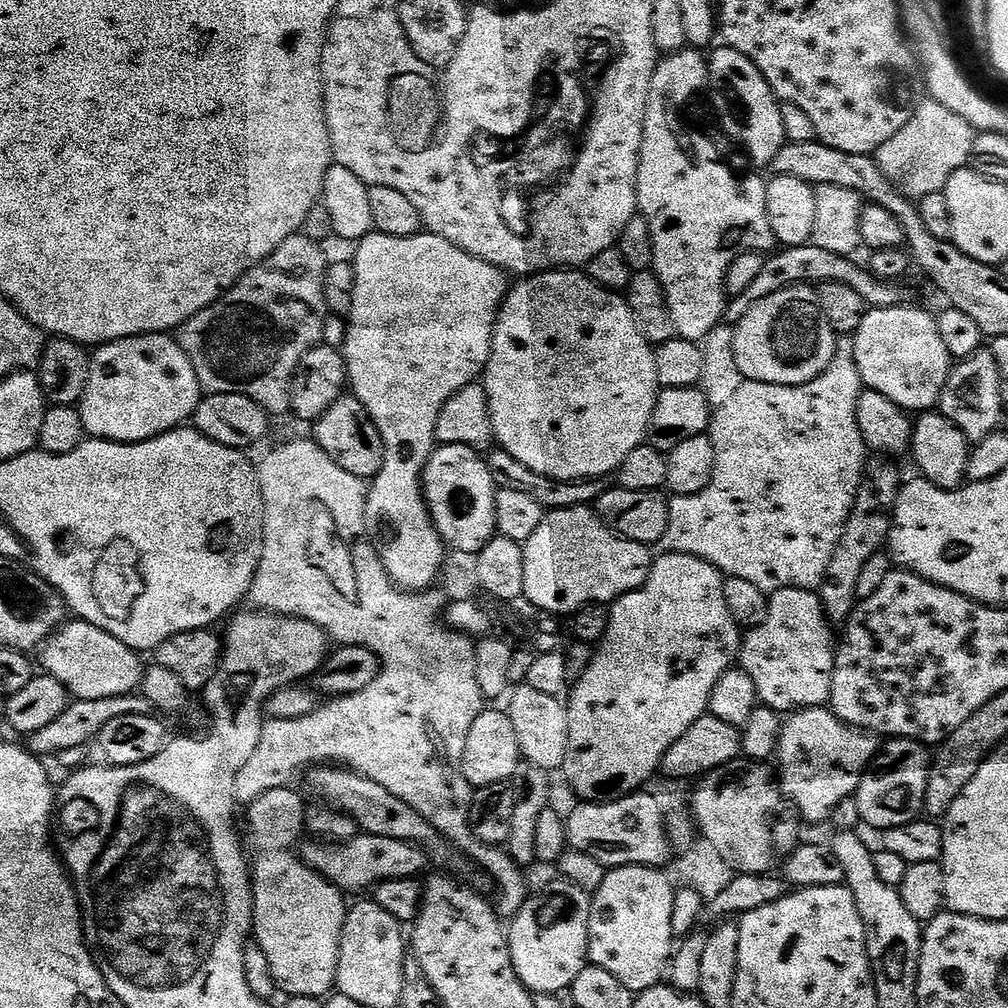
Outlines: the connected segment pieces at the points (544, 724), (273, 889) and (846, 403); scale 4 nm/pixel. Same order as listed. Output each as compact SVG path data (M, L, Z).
M520 682L515 688L516 685L507 697L506 711L510 722L514 722L514 734L518 738L521 757L527 763L545 770L563 769L568 745L568 709L565 701L558 696L541 694L527 682Z
M292 786L275 788L274 790L266 790L266 794L262 794L262 798L251 801L247 805L248 808L248 840L252 843L252 848L256 852L260 852L256 856L256 864L251 869L252 877L252 932L254 933L255 943L259 944L262 954L266 954L266 962L270 962L270 970L276 979L276 987L281 993L288 996L318 996L327 997L333 991L336 983L336 971L338 970L338 954L340 953L340 939L342 938L342 930L344 929L344 920L348 917L349 905L344 904L346 899L345 893L336 885L331 884L325 876L319 876L309 864L305 864L299 855L296 856L291 852L291 848L295 846L296 839L300 836L300 828L306 824L306 803L298 793L292 789Z
M854 366L830 367L822 374L818 374L818 378L798 386L774 386L766 382L744 380L731 399L728 399L724 406L713 411L710 435L714 446L714 474L706 490L689 496L672 496L668 500L666 534L662 534L662 538L654 546L655 551L660 554L677 552L697 556L710 562L719 572L724 573L725 577L742 578L745 582L758 586L758 590L769 594L786 587L819 589L822 578L826 574L826 566L830 566L830 558L834 558L834 546L838 546L838 538L842 538L842 526L854 506L860 475L864 473L865 463L870 456L870 449L862 438L856 417L856 403L861 391L862 381Z

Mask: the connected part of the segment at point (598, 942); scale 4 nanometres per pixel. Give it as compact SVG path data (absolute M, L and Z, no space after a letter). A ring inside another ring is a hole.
M627 864L605 871L602 886L590 896L589 961L610 970L634 994L657 987L665 979L674 953L672 915L676 893L666 871L658 868Z

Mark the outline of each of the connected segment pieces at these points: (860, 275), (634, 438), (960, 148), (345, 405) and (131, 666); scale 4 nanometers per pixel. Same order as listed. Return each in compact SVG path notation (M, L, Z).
M803 244L793 248L781 247L773 251L765 259L762 266L762 274L758 274L756 281L742 294L731 297L727 301L724 310L724 320L729 325L735 326L751 308L762 298L770 298L770 294L778 294L778 290L793 286L819 286L822 284L845 284L854 290L854 294L862 294L865 305L869 309L874 308L899 308L905 303L904 292L895 288L895 283L885 282L881 277L873 274L867 267L858 265L852 261L851 255L842 252L822 250L817 244Z
M583 271L542 272L517 284L509 287L496 315L490 358L482 373L495 443L546 478L607 477L648 435L656 396L662 391L653 345L638 330L627 299L598 286Z
M925 99L917 104L915 114L876 153L881 170L893 184L913 201L919 202L926 194L942 192L950 174L965 167L970 158L970 146L974 146L976 129L958 118L951 110L946 110L936 100Z
M351 394L338 397L315 420L311 428L311 439L315 440L319 448L326 450L326 454L330 454L330 458L334 458L334 462L338 462L342 470L346 470L346 474L354 474L365 482L371 481L372 477L378 474L384 457L384 443L370 414L364 409L358 397Z
M79 618L60 625L39 649L43 671L58 678L69 697L77 700L130 696L139 689L145 665L135 648L126 646L106 630Z

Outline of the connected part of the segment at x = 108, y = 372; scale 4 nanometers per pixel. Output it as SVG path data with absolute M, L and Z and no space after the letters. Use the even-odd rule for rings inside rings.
M151 332L145 336L127 336L99 345L91 353L88 362L86 390L79 402L80 417L85 433L97 440L135 442L161 436L174 428L187 425L196 413L202 399L200 379L182 350L179 339L162 332Z

